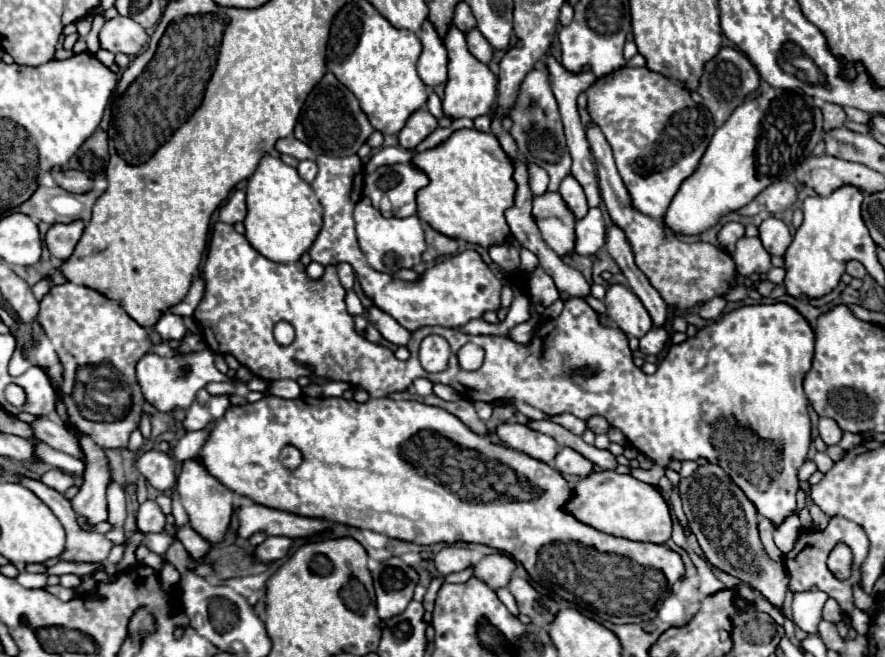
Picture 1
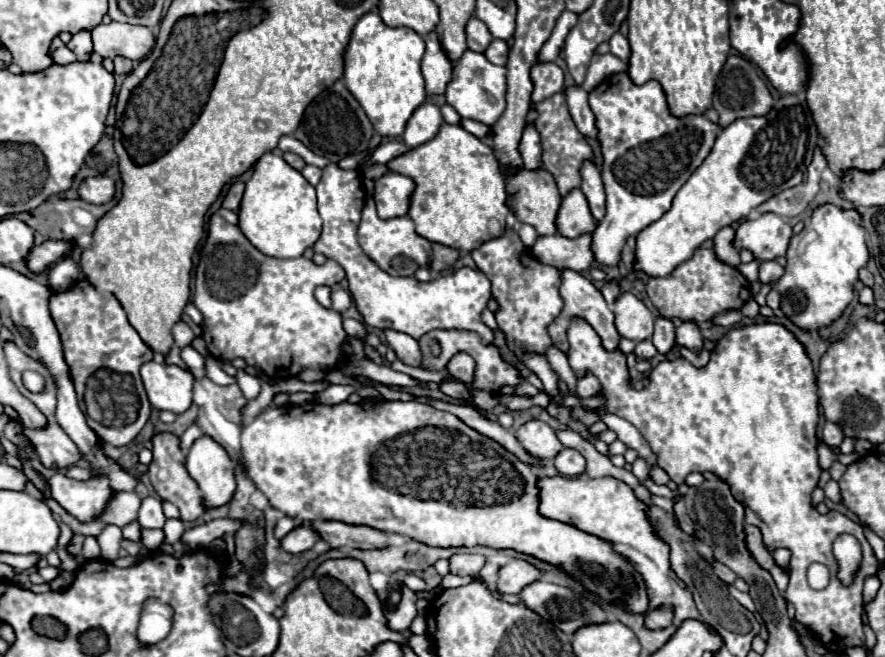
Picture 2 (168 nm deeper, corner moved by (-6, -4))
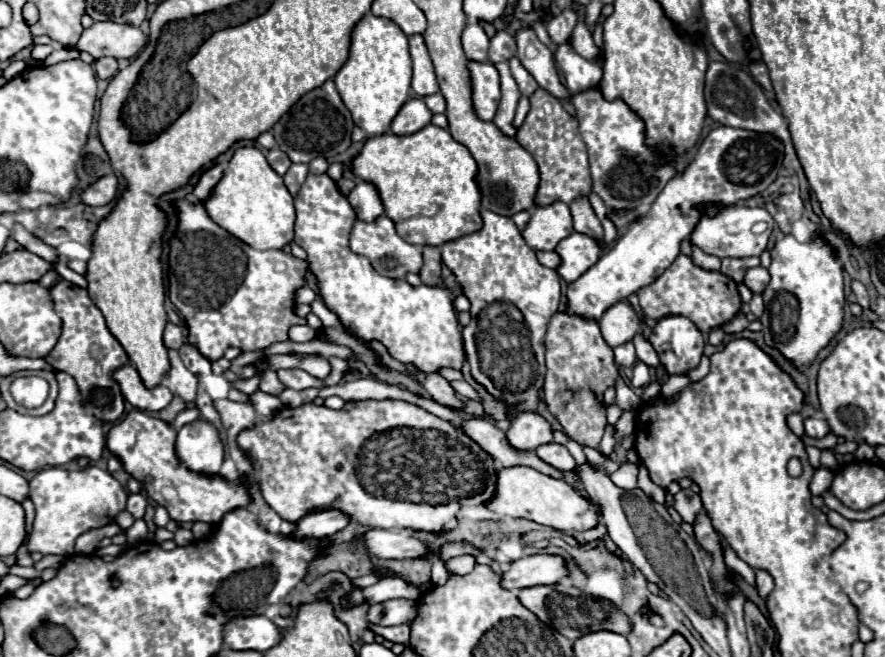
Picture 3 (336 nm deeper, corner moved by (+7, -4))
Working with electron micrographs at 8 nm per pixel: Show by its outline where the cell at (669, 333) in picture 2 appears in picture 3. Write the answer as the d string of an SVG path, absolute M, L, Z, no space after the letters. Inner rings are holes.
M636 335L636 337L632 339L632 343L634 343L634 347L636 347L636 357L638 357L642 363L646 363L648 367L654 367L654 369L660 365L656 351L652 349L652 345L650 345L642 335Z

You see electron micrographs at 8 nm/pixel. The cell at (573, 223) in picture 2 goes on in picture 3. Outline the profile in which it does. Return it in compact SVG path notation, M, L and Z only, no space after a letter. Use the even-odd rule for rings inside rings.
M556 201L548 207L536 207L522 229L526 245L534 251L552 251L572 233L572 215L566 203Z

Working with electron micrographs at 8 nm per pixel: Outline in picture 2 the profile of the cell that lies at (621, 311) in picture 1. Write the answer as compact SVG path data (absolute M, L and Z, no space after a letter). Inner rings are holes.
M621 293L613 303L613 313L615 313L615 327L621 333L621 337L633 341L651 339L655 317L645 307L645 303L637 299L633 293Z

